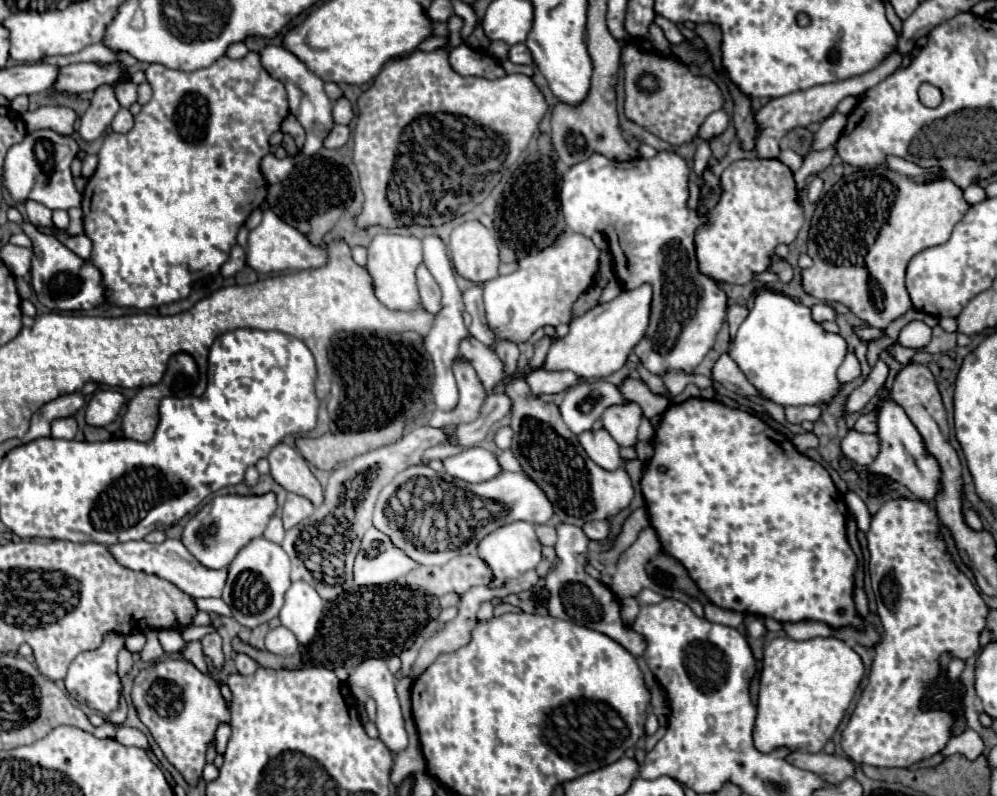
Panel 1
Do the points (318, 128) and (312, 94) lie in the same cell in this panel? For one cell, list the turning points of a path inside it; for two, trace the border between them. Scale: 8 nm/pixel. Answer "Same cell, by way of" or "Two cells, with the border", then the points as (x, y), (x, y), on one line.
Same cell, by way of (325, 125)

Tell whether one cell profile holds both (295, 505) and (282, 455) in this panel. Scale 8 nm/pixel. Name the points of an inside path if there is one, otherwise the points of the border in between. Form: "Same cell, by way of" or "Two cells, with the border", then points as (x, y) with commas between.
Two cells, with the border (288, 492), (305, 496), (315, 507)

